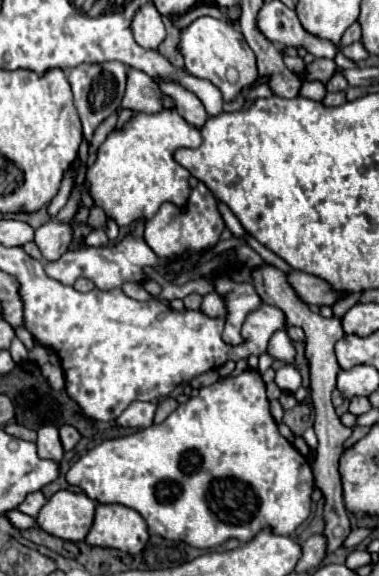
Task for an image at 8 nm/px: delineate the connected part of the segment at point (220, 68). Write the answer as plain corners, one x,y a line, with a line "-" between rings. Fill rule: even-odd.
200,17
196,19
190,27
180,31
180,53
184,55
186,69
198,77
214,83
220,91
224,101
234,101
246,87
254,85
254,79
258,79
258,69
256,69
256,55
250,51
246,39
242,39
242,33
232,27
228,21
218,21
212,17
-
236,67
238,69
238,83
232,85
226,79
226,69

